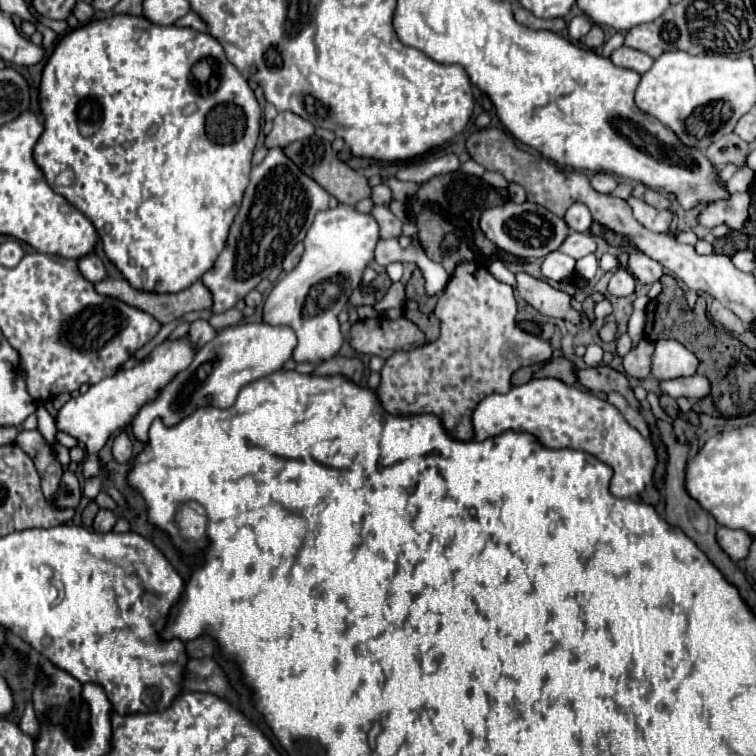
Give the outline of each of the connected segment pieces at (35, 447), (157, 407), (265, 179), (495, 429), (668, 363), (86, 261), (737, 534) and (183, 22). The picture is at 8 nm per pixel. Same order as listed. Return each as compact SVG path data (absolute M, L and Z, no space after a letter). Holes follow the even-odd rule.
M35 429L35 431L19 431L17 441L15 441L29 457L33 457L35 469L41 475L41 487L43 495L47 501L53 501L59 481L61 481L61 463L57 461L53 445L45 441L45 437Z
M245 323L245 325L233 325L219 331L213 341L209 341L199 349L199 353L195 355L187 371L181 371L153 403L147 403L141 407L139 415L133 419L135 437L145 443L149 425L153 423L155 417L161 417L165 425L175 425L177 421L181 421L181 417L193 413L199 405L213 403L213 405L219 405L221 409L231 407L233 401L237 399L237 393L245 385L281 369L285 361L291 359L295 347L297 347L297 335L293 333L293 329L285 325L271 327L267 323ZM193 379L195 379L195 385L189 397L185 399L183 391Z
M283 147L271 149L267 157L251 169L251 179L245 189L241 209L231 225L227 245L219 255L219 259L215 261L215 265L211 267L211 271L207 271L201 279L205 287L213 293L213 313L223 313L235 307L235 303L243 299L251 289L255 289L257 283L263 277L267 277L275 265L281 265L283 257L295 247L295 243L303 241L303 237L307 235L315 213L327 207L329 207L329 193L321 185L317 185L309 175L301 173L301 169L297 169L297 165L293 165L293 161L285 157Z
M533 379L525 385L513 387L507 395L495 393L485 397L473 413L473 427L477 441L491 439L503 431L525 431L551 449L569 447L591 453L613 467L615 475L611 481L611 493L615 497L639 495L647 481L653 479L653 469L657 465L653 445L623 419L617 407L589 391L569 387L557 379Z
M657 341L651 375L655 379L677 379L695 375L699 359L679 341Z
M93 253L81 257L81 259L77 261L77 267L81 269L81 275L83 275L85 279L89 279L91 283L97 283L97 281L101 281L103 277L107 277L105 267L103 267L103 261L101 261L97 255L93 255Z
M729 527L717 529L717 543L721 545L721 549L725 549L725 553L729 553L729 557L733 561L741 561L747 557L751 541L753 541L753 537L745 531L729 529Z
M189 11L185 17L177 19L175 25L177 25L177 27L191 27L191 29L195 29L195 31L199 31L199 33L205 33L205 31L207 31L207 25L205 25L205 23L201 21L201 17L199 17L197 13L193 13L193 11Z

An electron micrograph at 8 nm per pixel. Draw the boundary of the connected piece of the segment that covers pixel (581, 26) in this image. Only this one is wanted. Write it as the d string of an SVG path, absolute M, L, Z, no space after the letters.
M577 15L577 17L573 17L571 23L569 23L569 35L571 35L573 39L581 39L583 35L589 33L589 29L591 29L591 21L589 21L587 15Z

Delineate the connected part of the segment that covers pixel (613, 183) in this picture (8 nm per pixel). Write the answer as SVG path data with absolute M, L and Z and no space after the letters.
M597 173L597 175L593 175L591 185L599 193L611 193L617 187L617 179L613 175L609 175L609 173Z

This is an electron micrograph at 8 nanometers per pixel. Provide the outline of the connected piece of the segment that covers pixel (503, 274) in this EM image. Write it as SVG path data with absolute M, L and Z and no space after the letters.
M501 260L493 261L489 266L489 272L499 281L516 286L515 275L510 272L506 267L505 263Z

